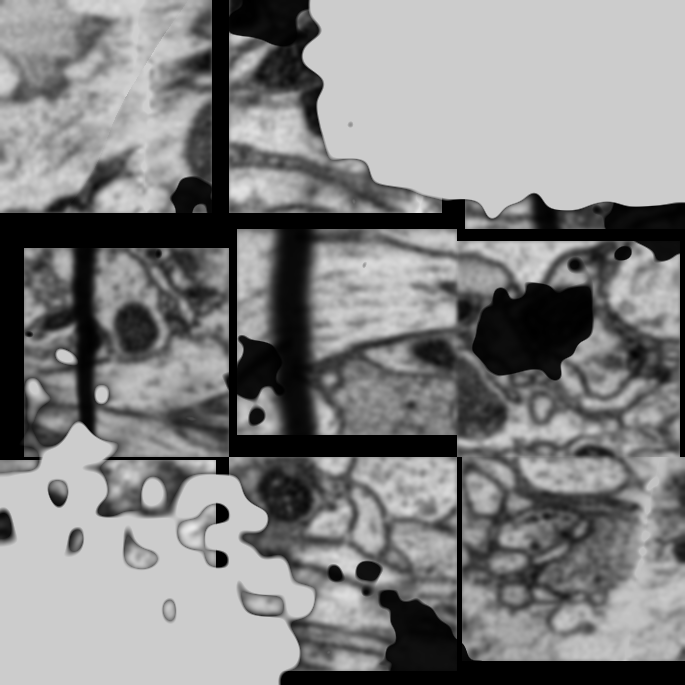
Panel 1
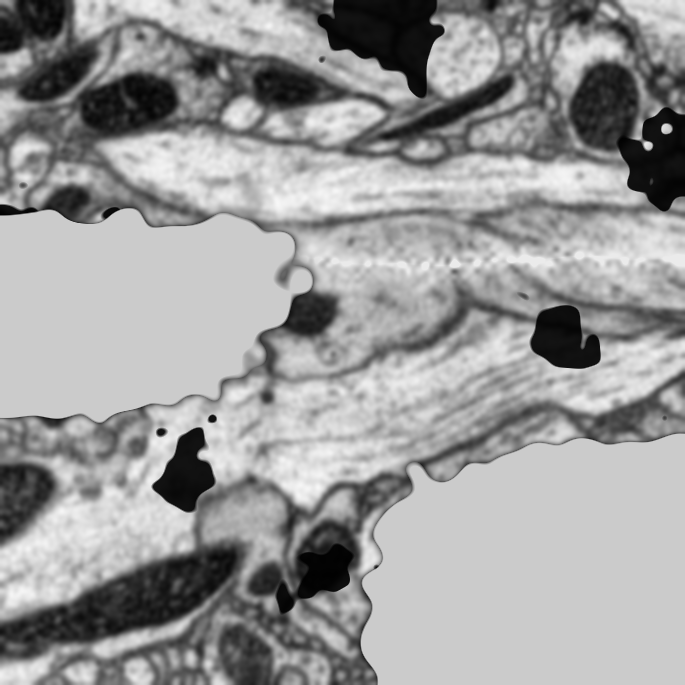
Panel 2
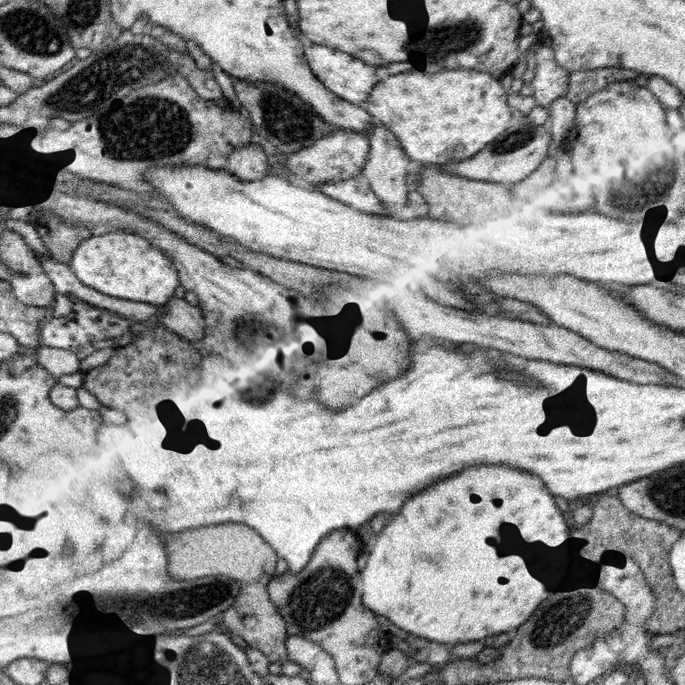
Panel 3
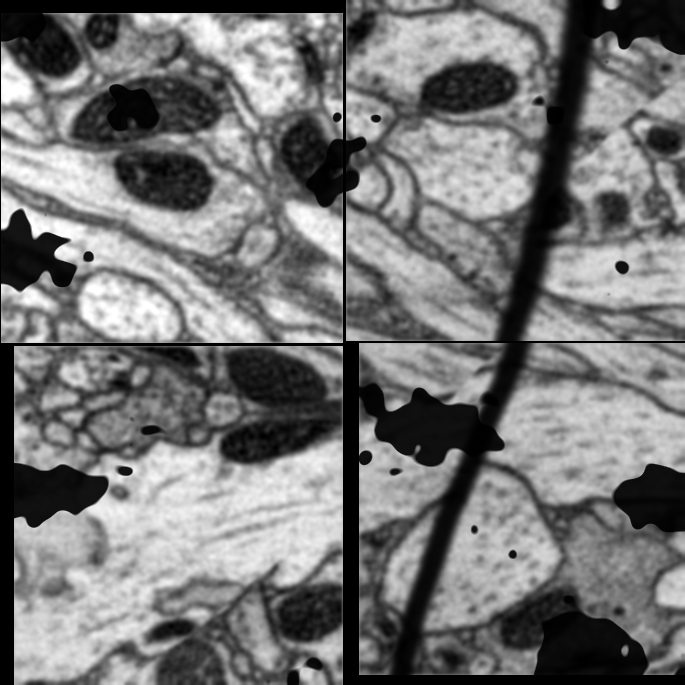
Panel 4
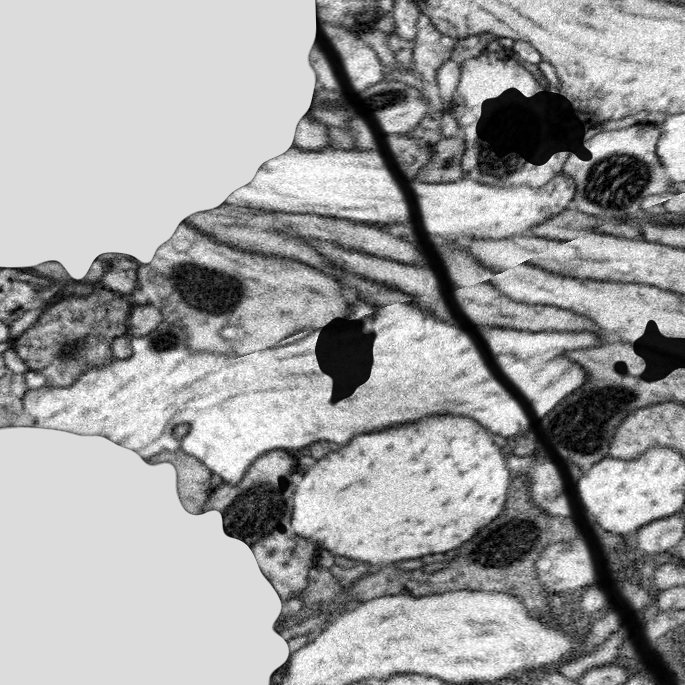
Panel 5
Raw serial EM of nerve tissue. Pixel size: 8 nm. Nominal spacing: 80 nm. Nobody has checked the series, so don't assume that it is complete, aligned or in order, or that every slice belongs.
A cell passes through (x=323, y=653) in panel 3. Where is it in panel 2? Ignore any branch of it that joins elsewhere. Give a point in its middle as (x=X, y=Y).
(x=297, y=615)

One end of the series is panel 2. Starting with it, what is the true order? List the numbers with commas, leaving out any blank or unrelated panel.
2, 5, 3, 1, 4

